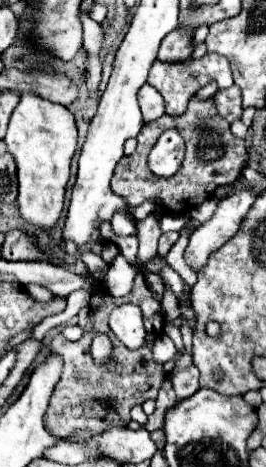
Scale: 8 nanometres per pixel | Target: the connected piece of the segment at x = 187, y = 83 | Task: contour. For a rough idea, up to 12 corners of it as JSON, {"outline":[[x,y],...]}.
{"outline":[[224,55],[192,61],[154,61],[148,83],[180,117],[188,99],[208,81],[230,87]]}

